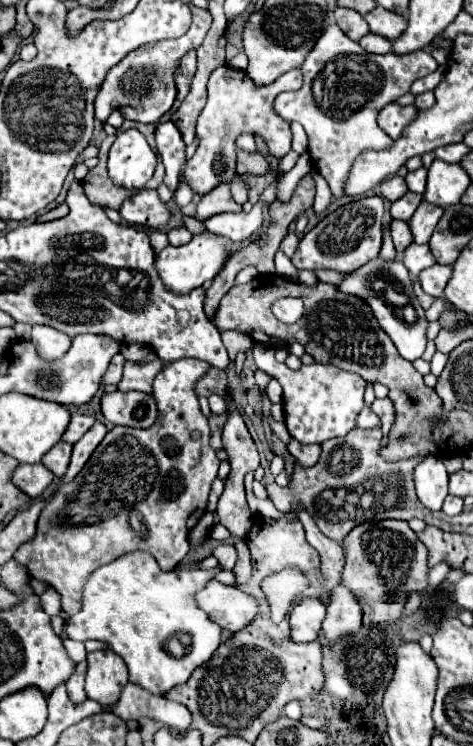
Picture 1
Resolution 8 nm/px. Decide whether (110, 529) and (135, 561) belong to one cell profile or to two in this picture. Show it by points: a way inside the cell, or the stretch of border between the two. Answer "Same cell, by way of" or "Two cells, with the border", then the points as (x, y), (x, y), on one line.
Two cells, with the border (93, 572), (97, 568), (116, 560), (119, 556), (137, 550), (150, 552), (163, 570), (171, 571), (174, 569)

